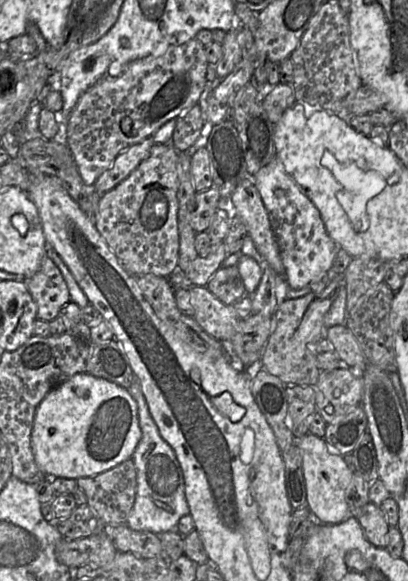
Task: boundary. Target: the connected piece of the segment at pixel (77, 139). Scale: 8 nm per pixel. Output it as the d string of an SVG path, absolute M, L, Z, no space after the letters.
M194 38L182 45L169 47L160 56L134 60L118 77L106 74L89 87L79 98L66 124L67 145L84 183L94 185L121 152L152 137L162 125L176 119L183 110L197 104L207 82L208 65L204 45Z

